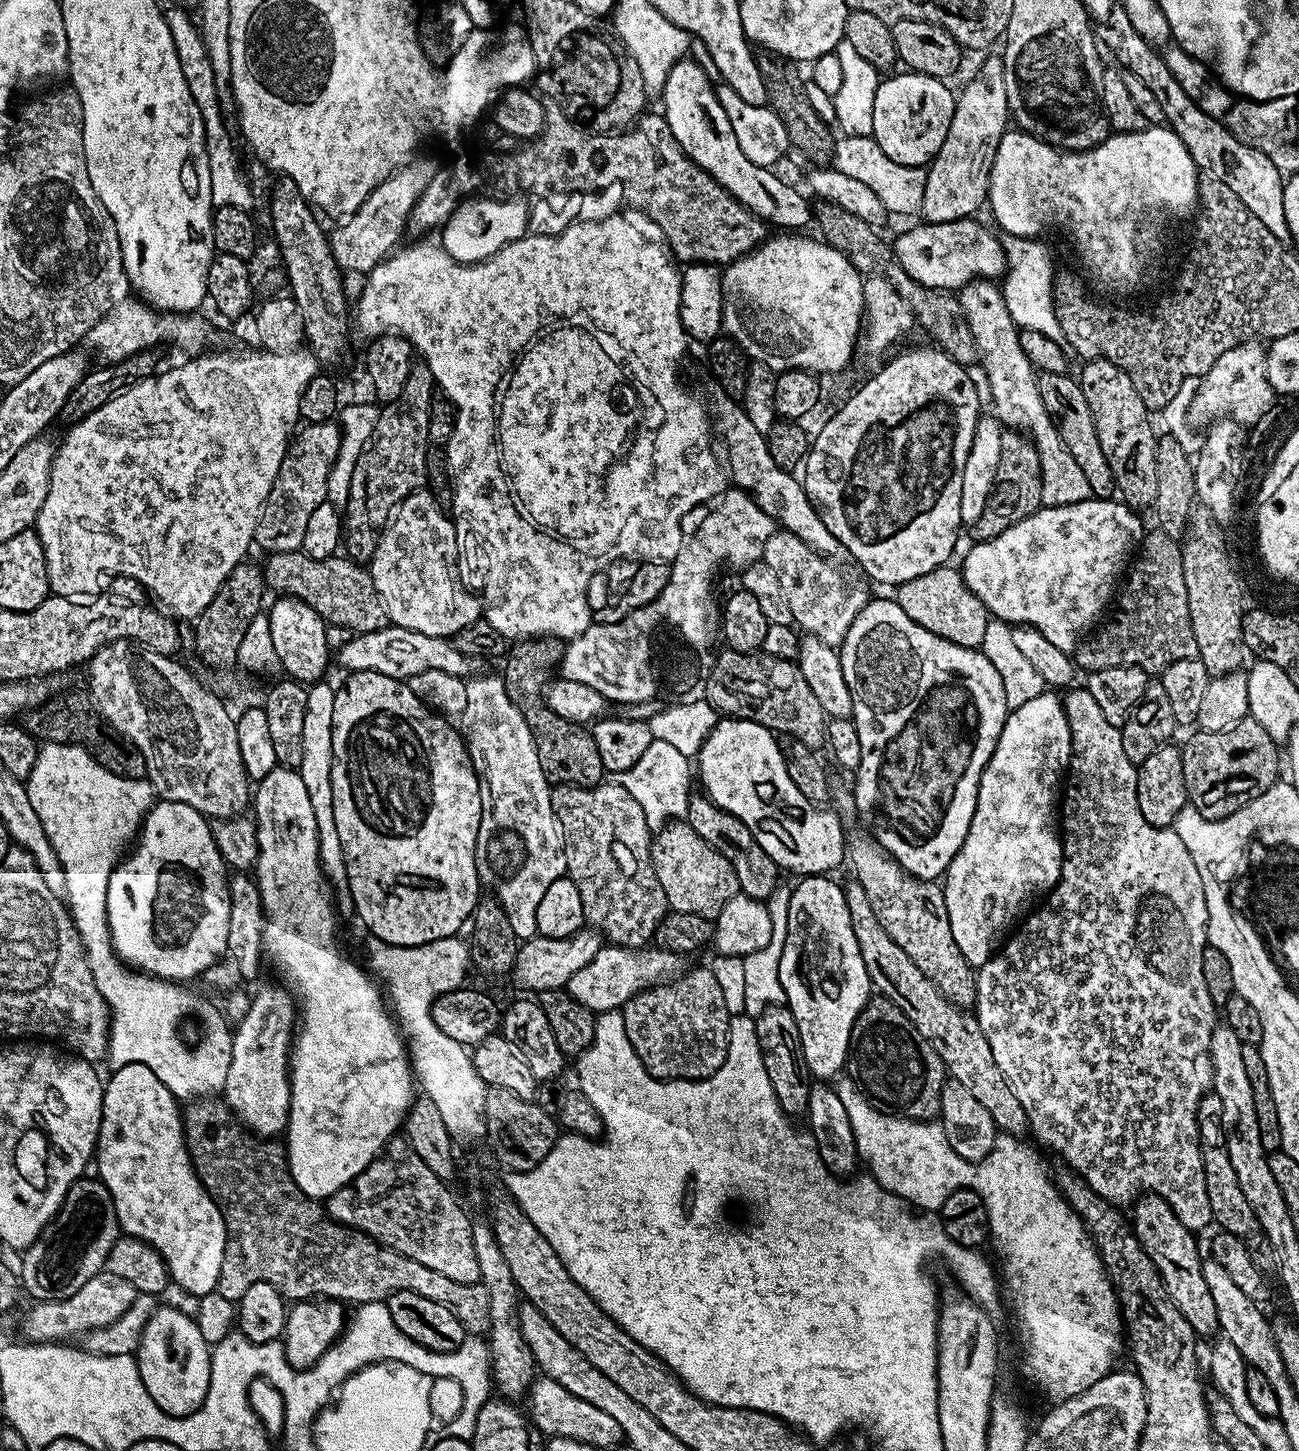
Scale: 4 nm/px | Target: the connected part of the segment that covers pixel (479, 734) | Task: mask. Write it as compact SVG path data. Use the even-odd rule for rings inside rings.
M481 674L467 681L466 710L462 710L458 717L458 731L464 737L468 756L476 775L480 777L482 818L478 822L476 862L480 866L488 863L488 868L492 871L491 891L506 910L506 918L510 918L510 926L517 941L523 942L537 935L538 905L542 902L542 894L546 894L550 885L567 873L564 833L560 830L560 823L556 821L552 788L546 774L542 772L530 728L515 708L514 702L510 702L501 677L496 674L488 675Z

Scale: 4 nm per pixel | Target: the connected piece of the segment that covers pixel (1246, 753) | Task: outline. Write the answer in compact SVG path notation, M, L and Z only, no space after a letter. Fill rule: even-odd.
M1245 718L1237 722L1230 730L1222 730L1221 732L1202 732L1193 731L1193 736L1189 738L1185 744L1182 744L1182 774L1184 775L1184 785L1188 791L1188 804L1196 807L1196 812L1201 821L1219 821L1226 820L1232 812L1238 810L1242 806L1246 806L1254 798L1258 798L1264 791L1269 790L1272 784L1276 783L1280 775L1280 760L1282 764L1282 752L1278 749L1278 742L1274 738L1270 738L1270 734L1266 734L1266 730L1262 730L1262 726L1258 726L1258 722L1251 718Z

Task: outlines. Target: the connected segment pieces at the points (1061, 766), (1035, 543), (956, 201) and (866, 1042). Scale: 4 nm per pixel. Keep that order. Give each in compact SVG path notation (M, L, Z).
M1045 690L1038 698L1030 698L1030 702L1009 711L994 754L982 770L978 802L966 842L962 842L942 877L950 934L954 934L954 942L958 942L958 950L962 950L962 958L966 958L976 970L992 957L1005 937L1017 927L1029 907L1027 904L1035 896L1043 897L1051 892L1060 880L1065 852L1058 831L1058 793L1066 769L1072 763L1072 735L1063 699L1052 692L1055 691Z
M1093 498L1057 508L1041 507L1039 512L1010 526L1010 530L1002 530L998 538L973 543L973 548L965 554L962 563L964 581L995 619L1012 626L1027 626L1038 630L1046 642L1072 654L1085 639L1084 631L1101 619L1104 595L1118 587L1112 572L1125 571L1120 560L1130 560L1134 549L1145 536L1146 525L1136 516L1139 515L1133 509L1116 498Z
M992 56L980 68L980 73L956 96L954 118L946 130L946 142L927 165L925 198L921 213L929 224L967 220L985 207L990 186L990 174L1004 133L1010 128L1010 113L1006 102L1004 61Z
M876 994L867 1002L858 1014L852 1031L850 1049L850 1072L855 1077L856 1085L874 1107L882 1112L890 1112L898 1116L906 1116L909 1120L935 1121L940 1114L940 1095L944 1089L946 1069L934 1046L914 1030L914 1022L894 1006L886 997Z

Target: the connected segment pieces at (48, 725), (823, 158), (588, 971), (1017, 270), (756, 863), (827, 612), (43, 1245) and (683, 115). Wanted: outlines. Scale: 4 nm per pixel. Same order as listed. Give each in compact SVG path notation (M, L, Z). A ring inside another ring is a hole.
M60 696L57 700L48 698L39 706L30 707L23 713L22 726L35 736L37 741L50 744L76 744L86 749L99 764L106 766L106 770L124 776L127 780L145 779L148 774L146 758L142 758L138 746L134 746L125 736L113 731L99 711L89 708L84 705L84 700L80 696Z
M759 49L756 65L765 83L769 107L783 120L789 145L806 156L814 166L824 166L833 161L836 136L829 126L812 108L805 92L805 79L801 77L797 63L772 50Z
M601 946L598 954L594 954L594 958L590 958L590 962L586 962L586 966L582 966L582 970L574 974L574 978L570 978L566 991L581 1008L588 1008L593 1014L615 1012L623 1009L630 997L637 996L645 988L671 977L677 971L676 960L673 953L656 946L645 946L639 950Z
M1005 235L1001 239L1004 252L1007 254L1008 271L1001 283L1003 300L1010 316L1014 318L1019 329L1032 329L1048 338L1066 346L1067 340L1062 334L1061 324L1057 320L1053 286L1055 284L1056 269L1047 248L1033 237Z
M689 795L686 823L698 834L698 838L702 838L714 850L718 850L718 854L722 854L722 858L726 858L726 862L734 866L734 874L738 878L743 895L761 902L767 901L767 896L776 888L778 875L777 866L770 854L766 854L766 850L758 846L752 831L738 818L734 818L734 814L722 810L714 801L708 799L707 795L699 795Z
M773 532L764 547L762 560L782 581L782 590L786 590L786 598L790 598L793 621L801 629L804 627L803 631L807 635L817 636L822 642L839 646L846 638L846 630L850 630L850 622L858 618L867 603L867 594L860 591L858 585L844 580L833 561L806 546L806 542L802 542L793 532Z
M98 1178L88 1179L75 1180L70 1186L60 1211L56 1213L55 1220L45 1228L43 1236L23 1253L24 1261L18 1264L18 1275L23 1291L27 1295L29 1292L33 1296L31 1298L33 1301L70 1298L78 1290L82 1290L82 1286L86 1286L86 1282L90 1282L90 1278L104 1272L106 1258L110 1254L114 1242L122 1235L114 1210L114 1202L110 1198L110 1190L106 1190L106 1186Z
M690 58L677 61L666 78L662 93L663 100L664 121L670 126L678 146L682 146L688 159L693 160L698 167L712 175L735 200L742 202L742 206L750 209L753 216L758 217L769 226L777 224L780 227L777 229L780 230L804 230L807 229L804 227L808 223L810 225L813 223L813 205L811 203L808 205L807 198L794 185L787 184L780 176L775 176L775 171L772 168L758 166L754 162L750 162L750 158L746 158L746 154L742 154L742 146L738 146L738 138L734 138L734 129L730 126L730 118L726 114L726 110L722 110L720 99L716 97L716 88L708 81L708 76L704 73L702 65L695 64Z

